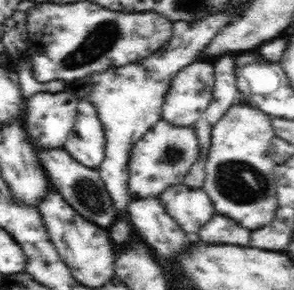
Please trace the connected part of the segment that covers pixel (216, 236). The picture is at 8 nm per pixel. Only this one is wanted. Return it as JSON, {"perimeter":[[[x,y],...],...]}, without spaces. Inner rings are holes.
{"perimeter":[[[215,214],[209,222],[203,224],[195,238],[201,238],[205,244],[249,246],[249,234],[251,232],[247,228],[241,228],[228,216]]]}

